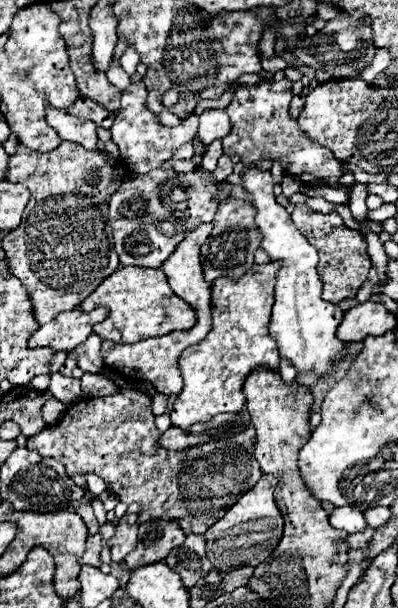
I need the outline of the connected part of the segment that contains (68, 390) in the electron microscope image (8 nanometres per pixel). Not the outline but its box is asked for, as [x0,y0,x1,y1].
[47,372,83,404]

